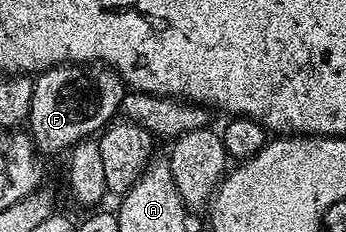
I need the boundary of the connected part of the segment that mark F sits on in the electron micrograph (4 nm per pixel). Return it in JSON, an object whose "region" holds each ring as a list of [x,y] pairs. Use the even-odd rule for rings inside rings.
{"region":[[[63,63],[40,72],[33,79],[31,109],[27,120],[33,146],[46,156],[56,151],[68,152],[76,143],[96,136],[114,122],[126,93],[127,88],[116,71],[104,65]]]}

